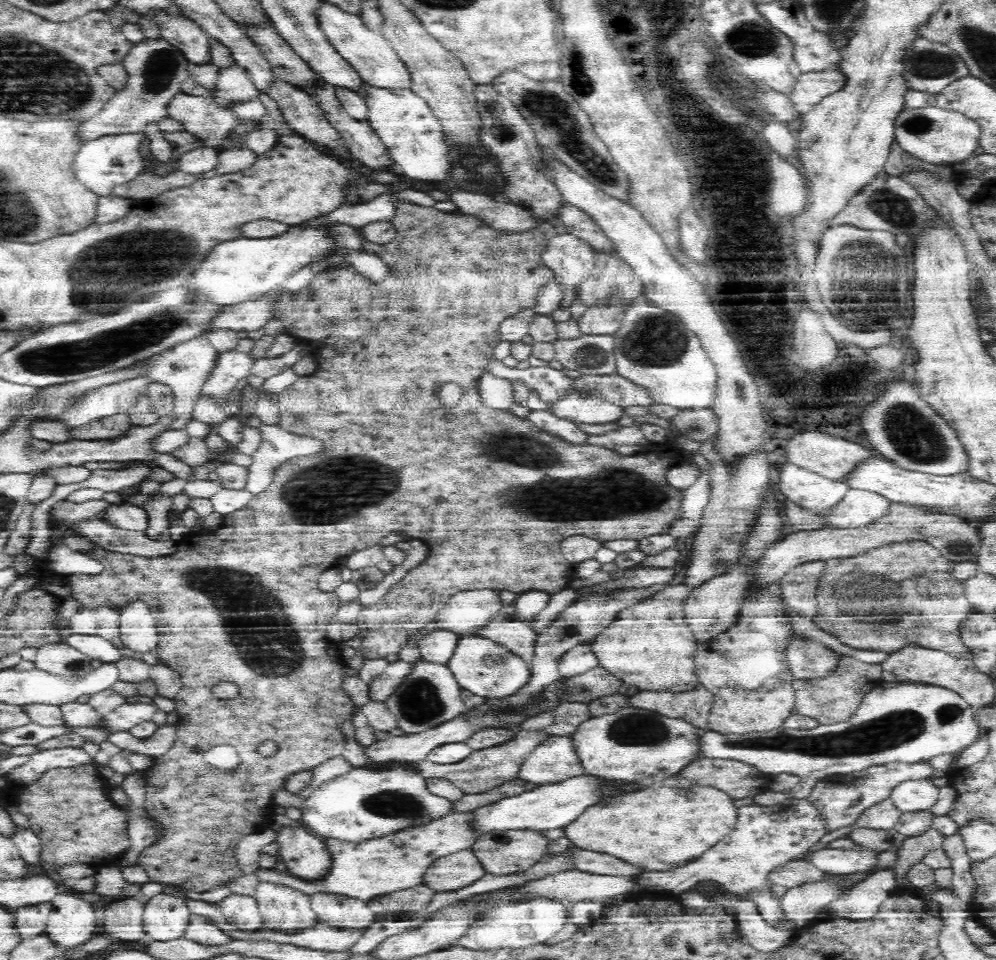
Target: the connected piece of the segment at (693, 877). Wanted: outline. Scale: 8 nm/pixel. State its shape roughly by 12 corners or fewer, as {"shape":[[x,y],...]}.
{"shape":[[807,799],[741,802],[735,830],[698,860],[642,874],[678,897],[700,880],[794,930],[766,876],[828,832]]}

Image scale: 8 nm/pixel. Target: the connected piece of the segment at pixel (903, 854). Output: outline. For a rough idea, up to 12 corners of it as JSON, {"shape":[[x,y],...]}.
{"shape":[[930,828],[908,837],[897,849],[895,871],[910,889],[906,872],[945,837]]}

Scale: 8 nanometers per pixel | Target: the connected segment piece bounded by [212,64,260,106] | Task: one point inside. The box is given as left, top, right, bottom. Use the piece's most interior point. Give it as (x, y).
(234, 84)

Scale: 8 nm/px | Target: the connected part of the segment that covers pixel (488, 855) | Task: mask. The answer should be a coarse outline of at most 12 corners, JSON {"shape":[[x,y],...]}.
{"shape":[[534,831],[484,833],[471,846],[485,873],[526,872],[547,853]]}

